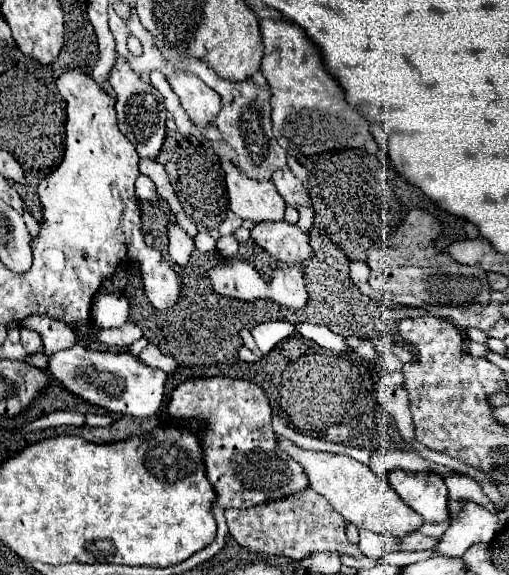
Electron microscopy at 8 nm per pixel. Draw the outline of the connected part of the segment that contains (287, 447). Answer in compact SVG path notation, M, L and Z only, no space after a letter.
M278 438L278 446L304 468L310 480L310 488L320 496L324 496L356 528L378 532L382 536L400 538L404 534L418 530L418 526L424 522L420 514L416 514L410 506L406 506L400 500L400 496L392 490L392 486L384 478L376 476L366 464L350 456L304 450L286 438Z

